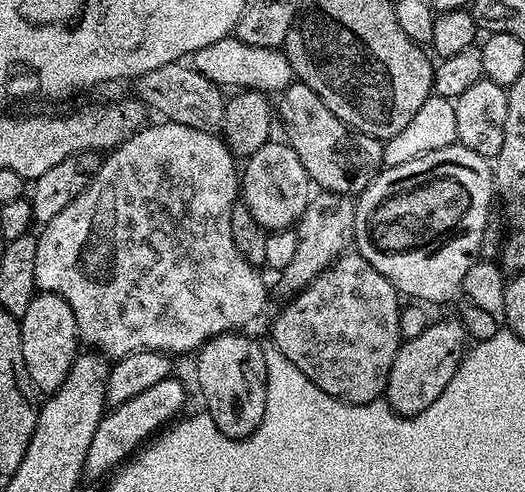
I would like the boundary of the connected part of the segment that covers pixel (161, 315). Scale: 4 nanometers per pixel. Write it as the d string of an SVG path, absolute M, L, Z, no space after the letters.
M171 122L149 123L135 132L129 140L125 140L107 153L99 170L93 173L87 188L82 194L63 208L57 217L43 225L37 235L38 251L35 255L34 278L37 289L42 292L58 293L74 310L76 330L81 341L84 340L89 349L95 350L105 358L119 358L127 352L138 350L154 350L155 352L195 353L210 338L220 336L224 332L247 329L251 320L260 316L264 303L268 300L268 292L264 289L264 280L260 277L261 269L246 262L246 258L234 246L234 238L230 235L230 214L233 204L237 203L238 193L242 188L242 180L238 175L238 160L233 156L228 145L217 133L194 130L190 126L182 126Z

